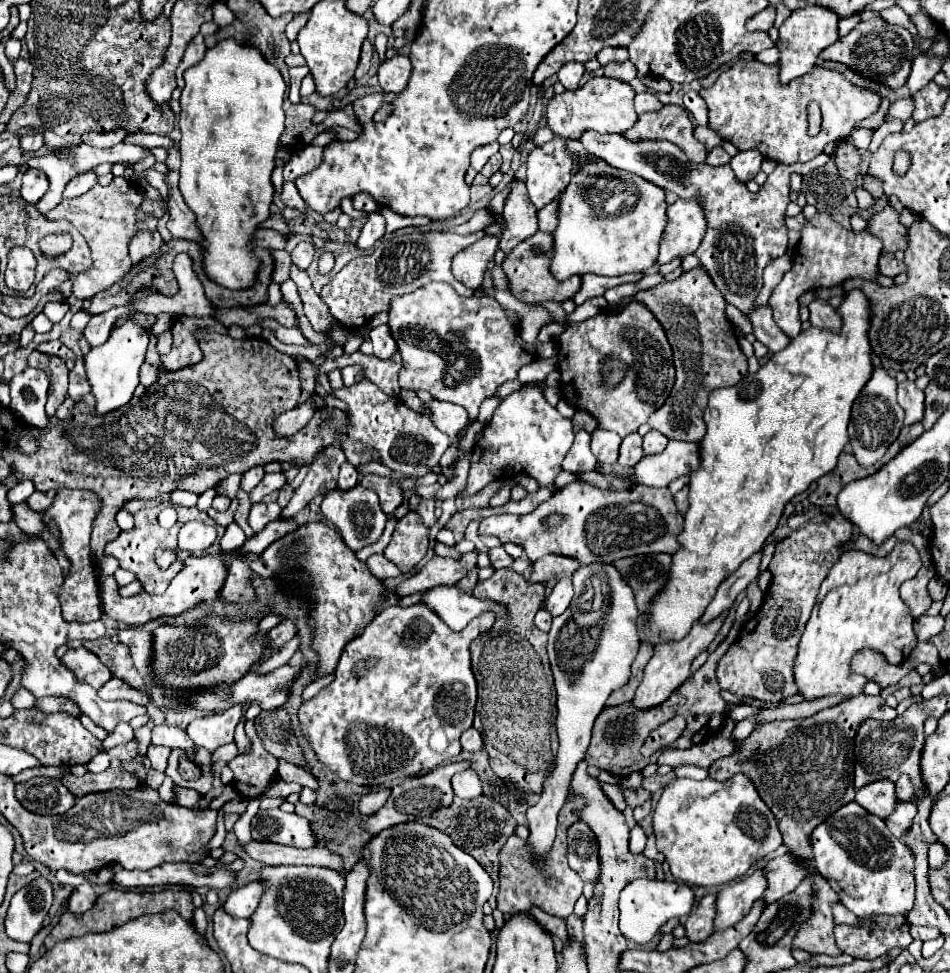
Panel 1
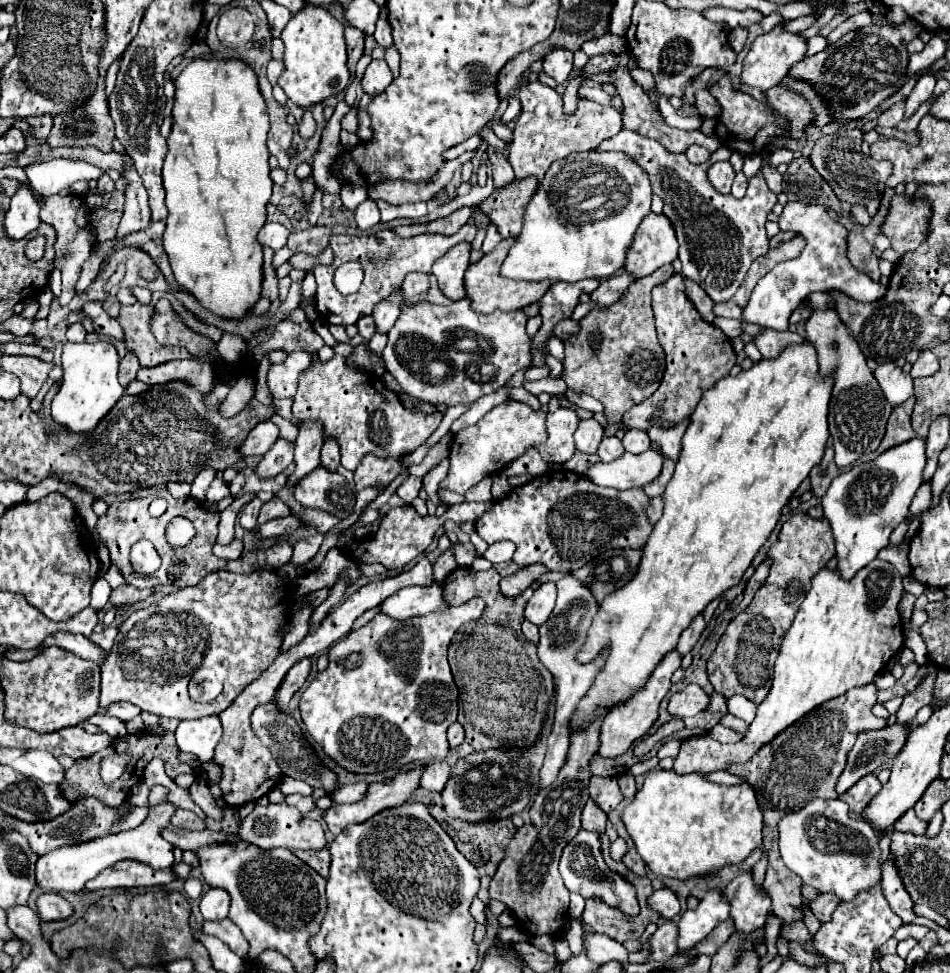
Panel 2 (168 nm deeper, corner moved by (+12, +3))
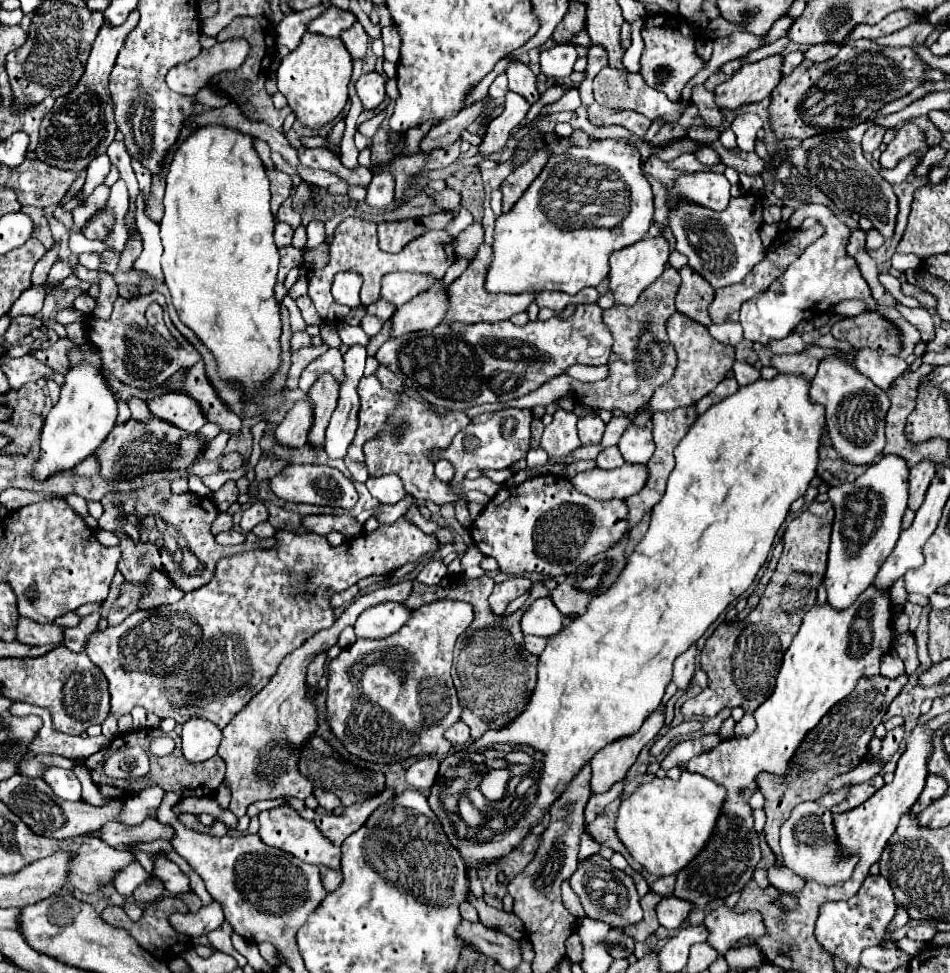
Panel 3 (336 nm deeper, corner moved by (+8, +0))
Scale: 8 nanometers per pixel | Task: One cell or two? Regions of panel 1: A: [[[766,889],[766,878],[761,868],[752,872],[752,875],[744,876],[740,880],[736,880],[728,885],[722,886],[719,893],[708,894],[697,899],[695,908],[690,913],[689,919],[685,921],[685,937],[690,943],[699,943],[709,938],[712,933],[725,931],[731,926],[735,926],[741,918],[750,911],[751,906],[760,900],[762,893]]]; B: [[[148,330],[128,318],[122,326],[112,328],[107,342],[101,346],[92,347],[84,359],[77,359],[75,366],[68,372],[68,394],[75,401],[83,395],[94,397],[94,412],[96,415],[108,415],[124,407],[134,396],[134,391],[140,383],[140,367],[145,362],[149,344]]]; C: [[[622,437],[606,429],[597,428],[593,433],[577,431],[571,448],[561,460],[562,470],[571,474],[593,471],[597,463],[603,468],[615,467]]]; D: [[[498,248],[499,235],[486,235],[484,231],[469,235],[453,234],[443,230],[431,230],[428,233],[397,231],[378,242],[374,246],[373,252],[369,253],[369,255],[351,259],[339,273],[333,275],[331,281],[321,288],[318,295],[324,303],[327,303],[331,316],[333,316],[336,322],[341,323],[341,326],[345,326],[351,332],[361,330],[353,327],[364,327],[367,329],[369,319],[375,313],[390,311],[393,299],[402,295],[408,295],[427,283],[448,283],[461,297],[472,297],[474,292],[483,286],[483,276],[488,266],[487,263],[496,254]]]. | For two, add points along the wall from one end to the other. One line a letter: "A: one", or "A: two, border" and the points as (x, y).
A: two, border (716, 895), (714, 903), (715, 914), (712, 920), (712, 929), (714, 931)
B: two, border (84, 359), (83, 370), (90, 393)
C: two, border (590, 433), (589, 450), (598, 462)
D: two, border (484, 235), (463, 248), (451, 260), (452, 274), (474, 291)

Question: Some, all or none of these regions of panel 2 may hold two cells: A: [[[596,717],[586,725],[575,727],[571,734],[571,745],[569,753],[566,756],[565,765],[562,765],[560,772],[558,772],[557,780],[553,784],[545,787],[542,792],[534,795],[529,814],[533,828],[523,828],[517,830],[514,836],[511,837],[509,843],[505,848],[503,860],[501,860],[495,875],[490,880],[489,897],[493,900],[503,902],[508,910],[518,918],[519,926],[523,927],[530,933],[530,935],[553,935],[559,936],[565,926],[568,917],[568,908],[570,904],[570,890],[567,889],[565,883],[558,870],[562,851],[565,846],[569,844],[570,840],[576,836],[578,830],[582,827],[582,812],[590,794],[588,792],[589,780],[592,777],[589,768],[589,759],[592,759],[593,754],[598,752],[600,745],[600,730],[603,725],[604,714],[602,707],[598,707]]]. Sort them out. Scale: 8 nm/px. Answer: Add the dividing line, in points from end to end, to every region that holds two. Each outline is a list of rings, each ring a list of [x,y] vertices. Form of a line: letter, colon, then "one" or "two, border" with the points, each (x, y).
A: one

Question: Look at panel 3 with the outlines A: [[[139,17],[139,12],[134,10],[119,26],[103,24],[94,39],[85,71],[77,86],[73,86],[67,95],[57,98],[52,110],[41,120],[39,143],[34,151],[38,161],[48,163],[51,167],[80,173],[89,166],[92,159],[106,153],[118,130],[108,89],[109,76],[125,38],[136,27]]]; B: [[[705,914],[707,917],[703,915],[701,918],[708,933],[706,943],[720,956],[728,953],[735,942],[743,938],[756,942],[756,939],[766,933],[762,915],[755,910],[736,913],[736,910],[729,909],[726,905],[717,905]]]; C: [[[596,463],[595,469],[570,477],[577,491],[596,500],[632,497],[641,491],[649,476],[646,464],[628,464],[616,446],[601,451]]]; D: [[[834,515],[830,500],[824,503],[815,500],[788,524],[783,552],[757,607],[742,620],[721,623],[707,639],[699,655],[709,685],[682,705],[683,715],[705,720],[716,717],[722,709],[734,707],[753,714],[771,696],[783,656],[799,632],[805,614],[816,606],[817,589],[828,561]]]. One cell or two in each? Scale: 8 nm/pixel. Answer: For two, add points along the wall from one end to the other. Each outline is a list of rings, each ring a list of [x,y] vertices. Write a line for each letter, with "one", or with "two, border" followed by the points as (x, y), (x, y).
A: one
B: one
C: two, border (626, 463), (610, 469), (596, 467)
D: one

